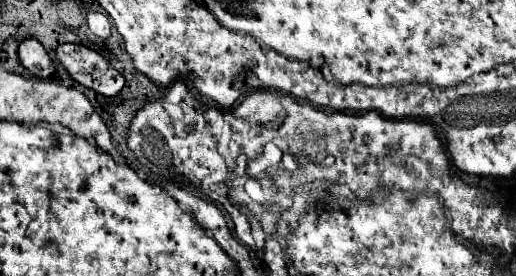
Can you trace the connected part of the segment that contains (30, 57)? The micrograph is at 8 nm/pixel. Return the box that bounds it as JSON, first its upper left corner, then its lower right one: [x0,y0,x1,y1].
[18,37,52,79]

